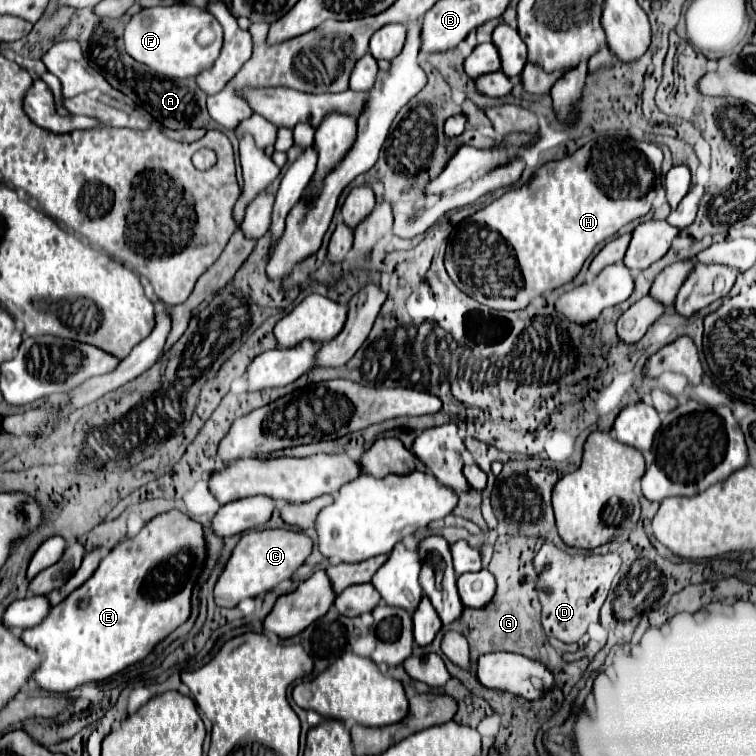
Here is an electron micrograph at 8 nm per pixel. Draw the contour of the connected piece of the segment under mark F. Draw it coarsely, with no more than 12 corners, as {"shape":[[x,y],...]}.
{"shape":[[194,5],[150,7],[126,53],[170,79],[218,57],[220,23]]}

